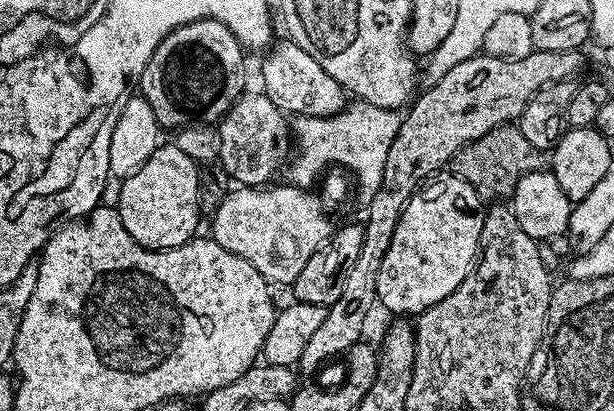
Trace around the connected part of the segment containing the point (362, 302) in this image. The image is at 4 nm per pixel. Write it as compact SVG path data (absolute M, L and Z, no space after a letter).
M578 48L573 50L541 50L525 54L525 58L497 58L480 54L469 58L465 62L457 62L445 78L434 81L423 93L416 95L410 101L403 116L401 126L397 130L397 138L389 146L389 154L385 157L385 174L381 174L381 186L377 194L365 205L367 220L362 221L363 245L361 254L357 254L357 262L353 262L349 274L345 277L345 286L341 286L341 298L329 305L325 314L325 322L321 322L313 338L301 350L301 358L297 365L298 371L309 378L314 377L324 364L342 357L355 344L364 339L363 327L367 324L367 315L377 308L375 295L377 294L377 273L381 270L381 258L389 251L389 242L393 242L393 230L397 230L397 222L409 202L409 198L419 188L420 184L432 179L440 170L454 161L457 153L469 142L489 134L502 124L518 121L519 115L529 106L531 100L536 99L550 84L559 84L570 76L575 76L583 68L584 53Z

